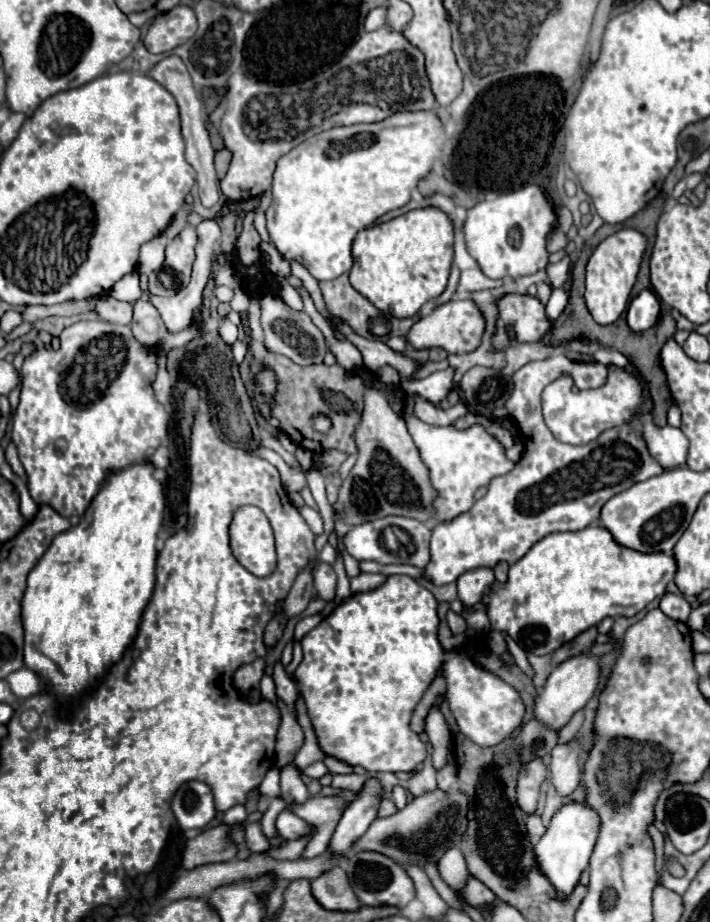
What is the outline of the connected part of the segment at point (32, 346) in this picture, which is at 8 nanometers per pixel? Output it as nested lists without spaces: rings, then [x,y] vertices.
[[[24,343],[22,345],[22,349],[16,353],[16,359],[14,359],[14,367],[20,371],[20,367],[22,367],[22,363],[24,363],[24,359],[26,359],[27,356],[29,356],[31,353],[34,353],[36,351],[36,343]]]

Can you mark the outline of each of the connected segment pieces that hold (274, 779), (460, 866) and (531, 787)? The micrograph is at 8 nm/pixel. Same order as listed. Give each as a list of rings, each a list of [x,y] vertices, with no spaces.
[[[274,767],[266,773],[264,781],[262,781],[262,795],[268,799],[280,797],[280,769]]]
[[[456,847],[448,849],[448,853],[444,853],[444,857],[438,861],[438,871],[440,871],[442,879],[456,893],[460,893],[460,889],[464,887],[464,883],[468,879],[468,867],[466,867],[466,861],[464,861],[462,851],[456,849]]]
[[[534,757],[532,761],[528,761],[524,765],[524,769],[520,771],[520,777],[518,777],[518,793],[516,793],[516,799],[518,799],[518,805],[520,809],[528,815],[528,813],[534,813],[536,811],[536,803],[538,803],[538,793],[540,793],[540,785],[542,781],[546,779],[546,765],[542,761],[542,757]]]

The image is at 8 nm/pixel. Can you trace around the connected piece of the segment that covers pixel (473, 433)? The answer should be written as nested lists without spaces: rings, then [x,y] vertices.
[[[410,415],[406,417],[406,427],[408,433],[412,435],[414,445],[420,451],[422,461],[428,465],[432,485],[438,491],[434,507],[436,507],[436,519],[440,521],[450,521],[460,513],[468,511],[474,503],[474,493],[478,487],[488,485],[496,475],[504,475],[512,471],[516,465],[506,457],[504,445],[494,435],[490,435],[484,425],[476,423],[464,431],[458,431],[454,429],[454,425],[434,427]]]

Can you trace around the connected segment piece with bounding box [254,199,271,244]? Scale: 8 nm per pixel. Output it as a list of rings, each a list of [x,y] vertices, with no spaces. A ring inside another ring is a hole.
[[[261,199],[259,208],[255,211],[254,226],[258,231],[261,239],[271,244],[269,234],[266,229],[265,212],[270,205],[270,199]]]

